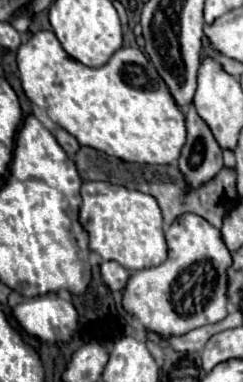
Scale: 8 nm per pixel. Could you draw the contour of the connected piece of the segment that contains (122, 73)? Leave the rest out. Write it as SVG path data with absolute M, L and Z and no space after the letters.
M39 31L19 47L17 65L25 95L35 105L47 109L51 121L69 131L81 145L93 147L111 157L119 157L127 163L171 165L179 159L187 135L185 113L173 99L169 87L165 85L153 63L141 53L141 49L121 47L105 67L91 69L83 63L77 63L65 53L53 31Z

